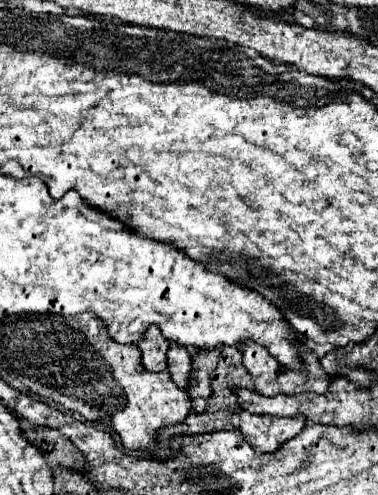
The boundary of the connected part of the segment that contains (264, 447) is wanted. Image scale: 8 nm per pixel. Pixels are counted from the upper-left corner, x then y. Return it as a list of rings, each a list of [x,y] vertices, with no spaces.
[[[238,408],[232,414],[232,424],[244,434],[244,438],[254,446],[254,450],[274,452],[304,428],[306,418],[304,416],[294,416],[294,418],[258,416]]]

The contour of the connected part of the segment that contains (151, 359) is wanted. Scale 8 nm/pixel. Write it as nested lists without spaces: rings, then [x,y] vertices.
[[[150,326],[146,332],[146,338],[138,342],[138,348],[142,350],[142,366],[150,372],[162,372],[166,370],[166,352],[168,352],[168,340],[160,334],[158,326]]]

